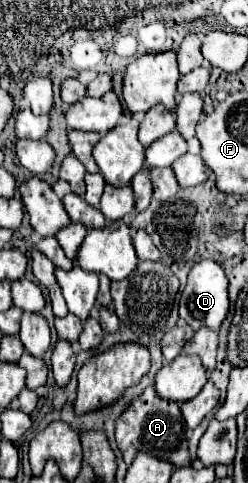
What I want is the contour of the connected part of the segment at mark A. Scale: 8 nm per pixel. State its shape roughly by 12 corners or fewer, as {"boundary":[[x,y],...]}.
{"boundary":[[148,387],[116,421],[126,465],[146,451],[190,465],[174,401]]}

